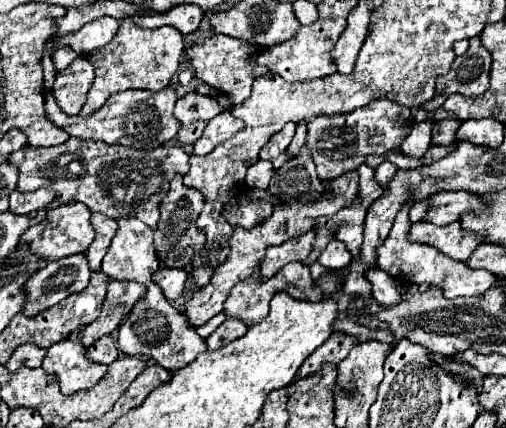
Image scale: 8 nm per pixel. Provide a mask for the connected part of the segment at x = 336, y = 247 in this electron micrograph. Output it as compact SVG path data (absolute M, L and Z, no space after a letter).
M331 240L329 244L327 244L327 248L325 248L325 252L319 256L319 264L323 264L325 268L329 268L329 270L343 270L343 268L347 268L349 266L349 256L351 256L351 252L345 248L345 244L343 242L339 242L339 240Z

